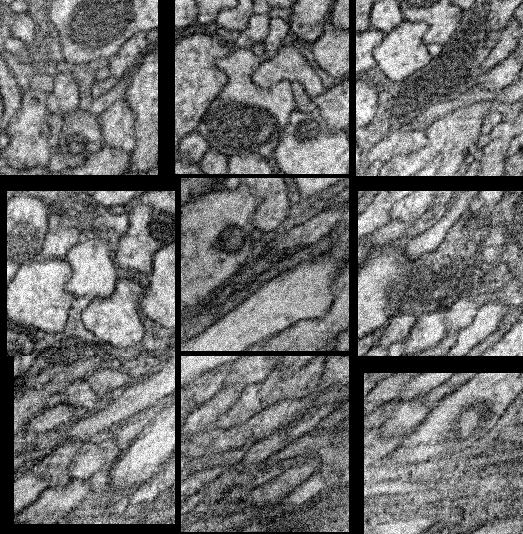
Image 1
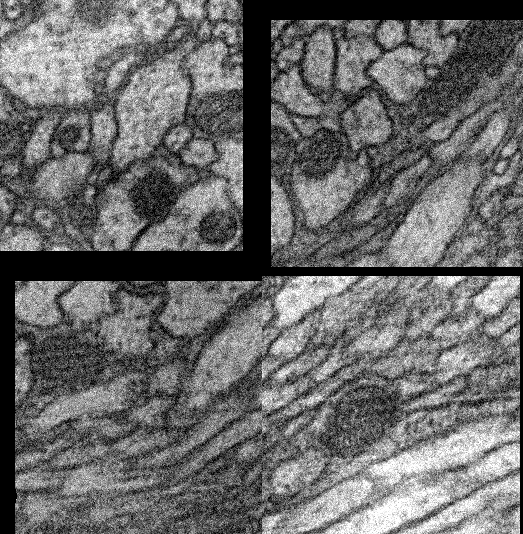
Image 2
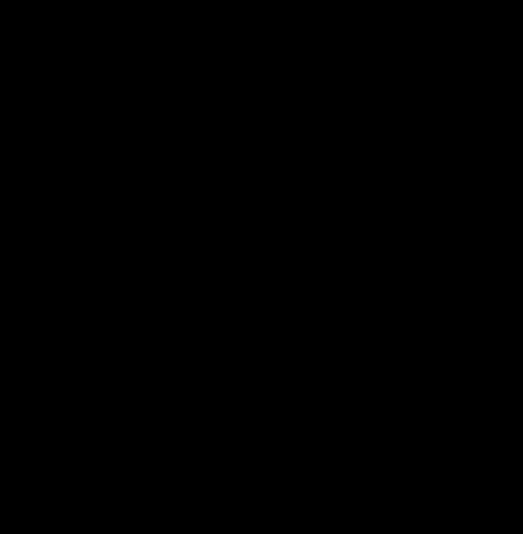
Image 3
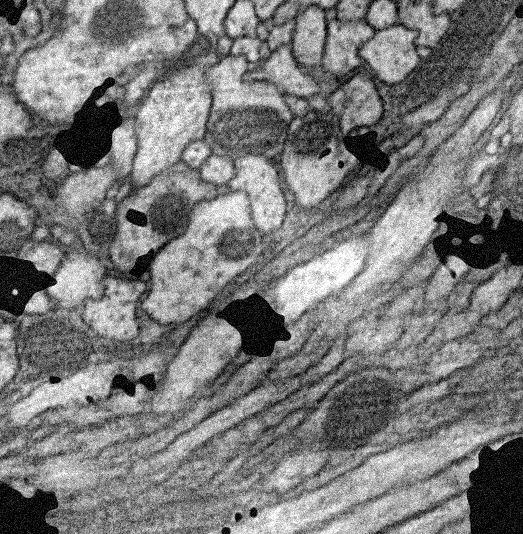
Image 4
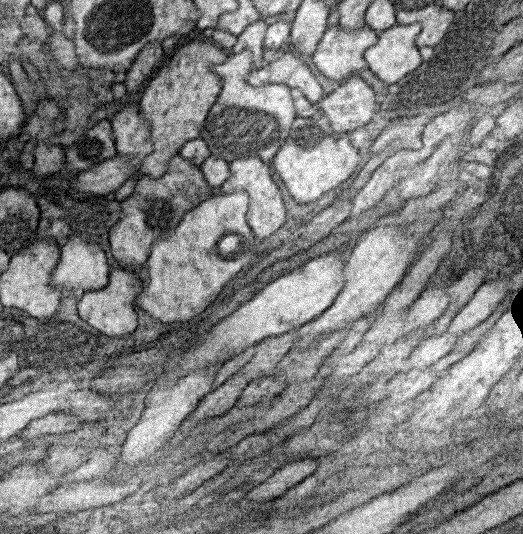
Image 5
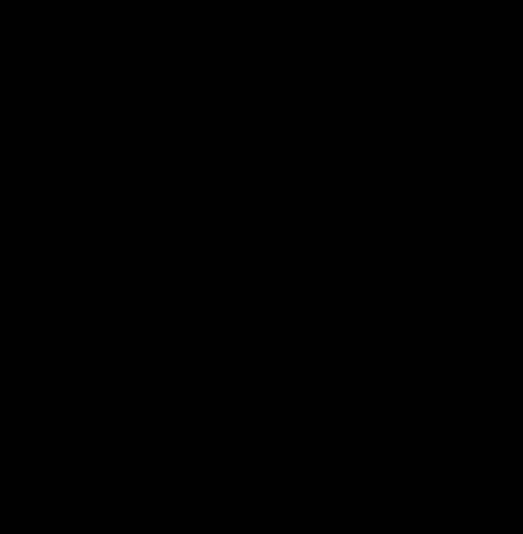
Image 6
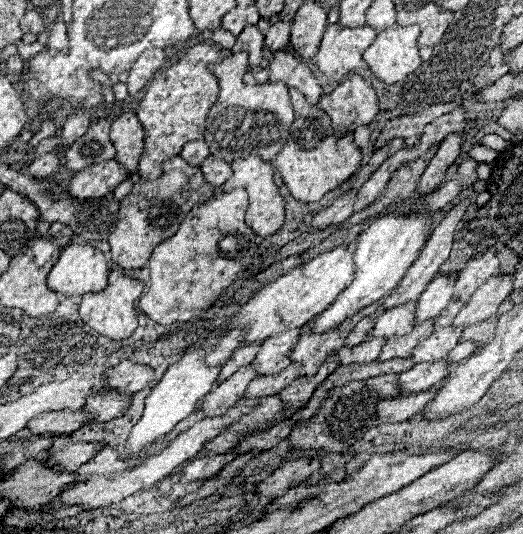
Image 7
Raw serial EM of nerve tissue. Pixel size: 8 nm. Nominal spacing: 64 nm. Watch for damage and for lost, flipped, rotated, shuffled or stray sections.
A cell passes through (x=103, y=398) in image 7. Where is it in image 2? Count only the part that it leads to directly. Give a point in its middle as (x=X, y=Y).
(x=154, y=413)

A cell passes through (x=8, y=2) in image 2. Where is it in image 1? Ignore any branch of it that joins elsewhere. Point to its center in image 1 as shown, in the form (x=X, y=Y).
(x=25, y=27)

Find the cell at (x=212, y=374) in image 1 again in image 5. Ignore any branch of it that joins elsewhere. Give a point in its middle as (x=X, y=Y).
(x=230, y=369)

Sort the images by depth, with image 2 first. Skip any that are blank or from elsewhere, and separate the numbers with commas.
2, 4, 7, 5, 1

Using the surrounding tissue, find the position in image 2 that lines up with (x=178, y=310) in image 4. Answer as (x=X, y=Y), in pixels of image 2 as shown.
(x=192, y=324)

